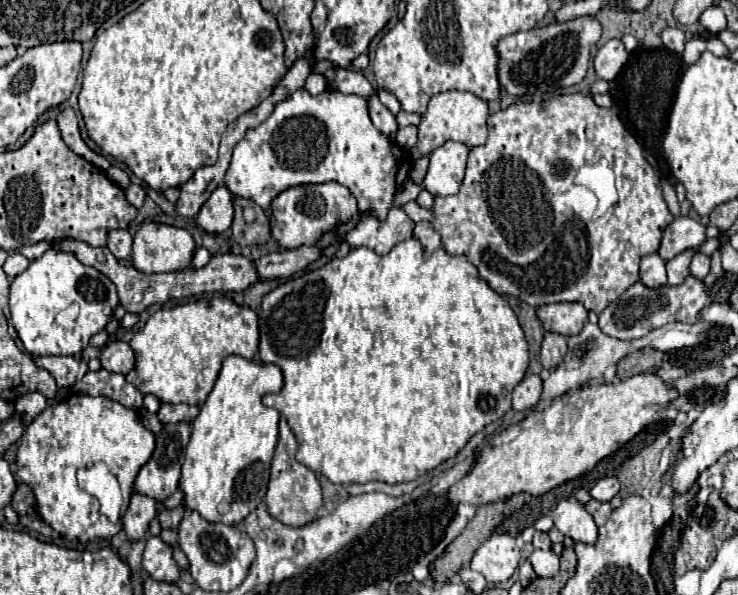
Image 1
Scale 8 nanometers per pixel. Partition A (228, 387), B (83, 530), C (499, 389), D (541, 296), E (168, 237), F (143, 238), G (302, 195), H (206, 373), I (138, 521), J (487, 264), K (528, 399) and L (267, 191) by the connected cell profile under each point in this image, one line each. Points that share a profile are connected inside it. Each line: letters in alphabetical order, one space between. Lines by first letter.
A
B
C
D J
E F
G
H
I
K
L

